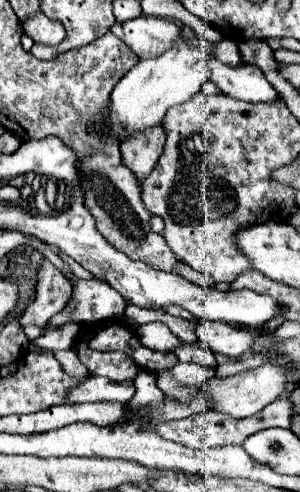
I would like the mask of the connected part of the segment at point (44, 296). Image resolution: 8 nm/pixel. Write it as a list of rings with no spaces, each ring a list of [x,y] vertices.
[[[45,262],[39,274],[37,298],[33,304],[25,308],[25,312],[19,318],[19,324],[21,326],[35,324],[43,328],[51,316],[55,316],[65,308],[71,294],[73,294],[73,286],[69,284],[69,280],[51,262]]]

